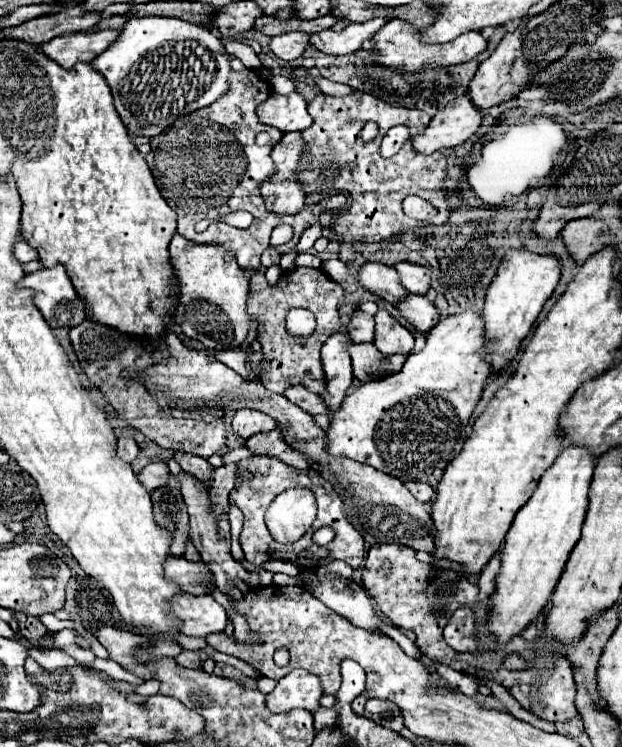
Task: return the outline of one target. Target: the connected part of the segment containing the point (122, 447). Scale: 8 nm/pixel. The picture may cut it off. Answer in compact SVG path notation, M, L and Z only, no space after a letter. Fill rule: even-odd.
M119 439L119 443L117 443L117 455L123 461L131 463L137 457L137 453L139 453L139 447L137 447L137 443L133 439Z

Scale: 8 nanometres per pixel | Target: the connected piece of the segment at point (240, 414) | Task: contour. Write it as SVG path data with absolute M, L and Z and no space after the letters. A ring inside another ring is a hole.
M239 409L231 421L231 427L233 431L243 437L243 439L249 439L251 435L257 435L257 433L267 433L267 431L273 431L275 429L275 421L261 413L261 411L253 411L253 409Z

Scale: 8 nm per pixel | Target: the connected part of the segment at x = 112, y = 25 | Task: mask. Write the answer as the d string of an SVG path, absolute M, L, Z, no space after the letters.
M109 17L109 19L99 21L93 27L93 31L99 31L99 29L121 29L125 23L127 23L127 17Z

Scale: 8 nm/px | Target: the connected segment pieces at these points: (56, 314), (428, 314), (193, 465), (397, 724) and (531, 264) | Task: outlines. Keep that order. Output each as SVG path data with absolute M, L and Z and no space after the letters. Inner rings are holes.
M63 265L25 275L19 281L19 287L33 291L33 303L51 329L71 329L85 321L85 305L77 297Z
M409 293L407 301L403 301L403 305L397 305L397 309L405 317L405 321L423 335L429 333L431 327L435 327L439 321L439 311L433 303L429 303L425 295Z
M173 453L173 457L183 471L195 475L199 481L213 481L213 469L209 467L207 459L197 455L187 455L187 453Z
M369 699L365 703L363 715L383 727L389 727L393 731L401 731L403 729L403 717L399 717L397 707L393 703L381 701L381 699Z
M515 249L515 251L509 251L501 265L499 265L499 271L495 275L495 279L491 281L489 289L487 289L487 295L485 295L485 307L483 307L483 321L485 321L485 339L487 343L483 345L483 351L479 351L483 355L483 359L491 365L491 375L497 377L499 373L503 373L507 369L507 365L511 363L511 359L519 353L519 345L521 341L529 335L537 315L541 313L543 309L543 303L551 297L553 289L557 287L559 283L559 259L557 257L545 257L545 255L537 255L537 253L529 253L525 249Z

